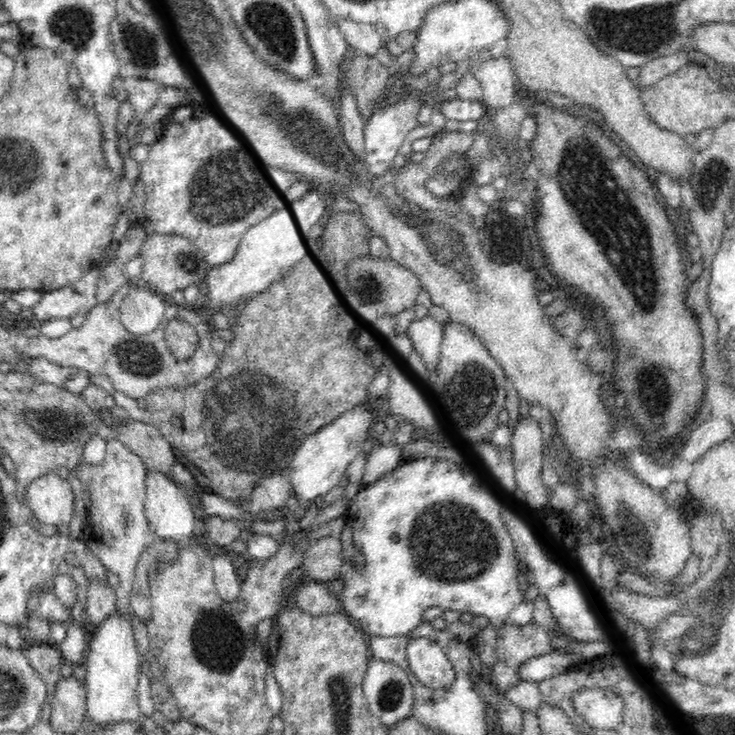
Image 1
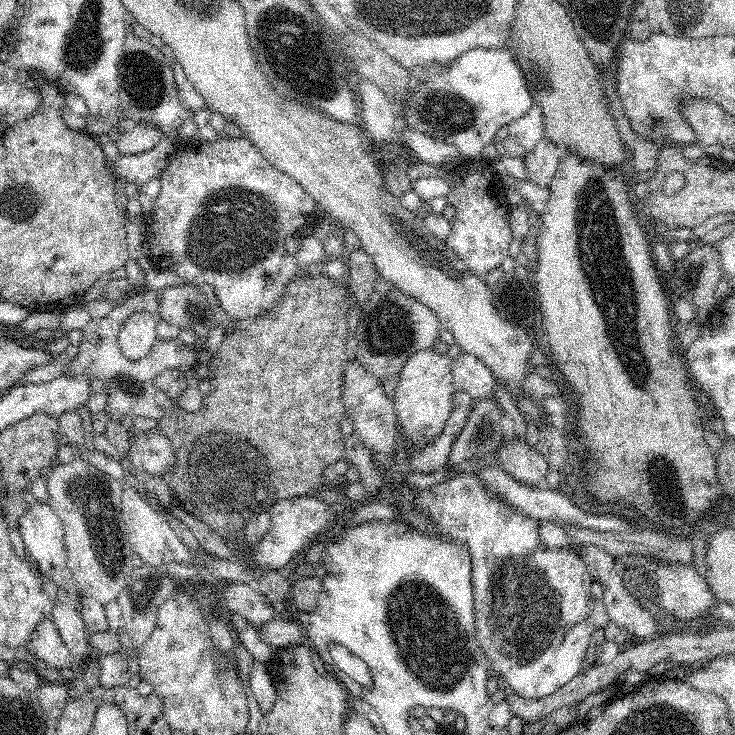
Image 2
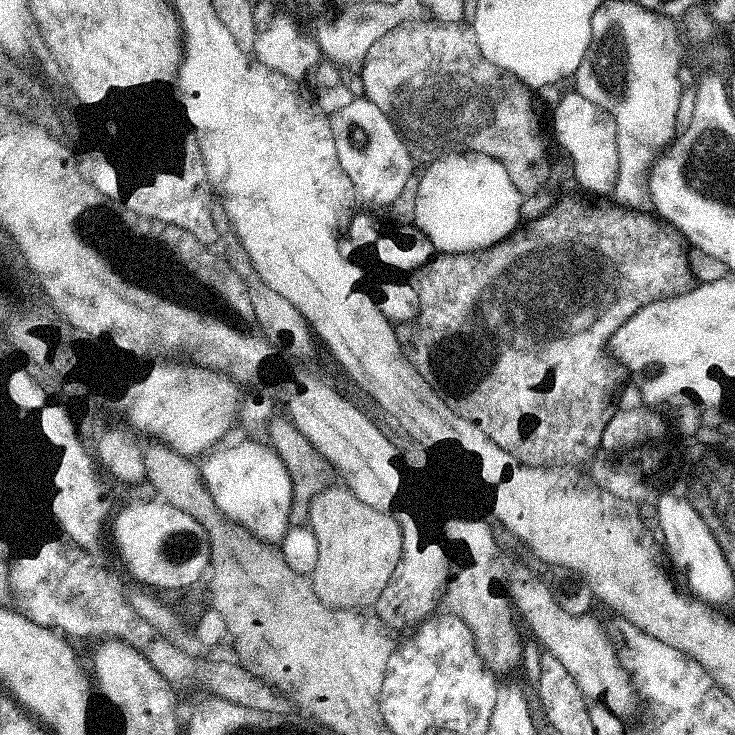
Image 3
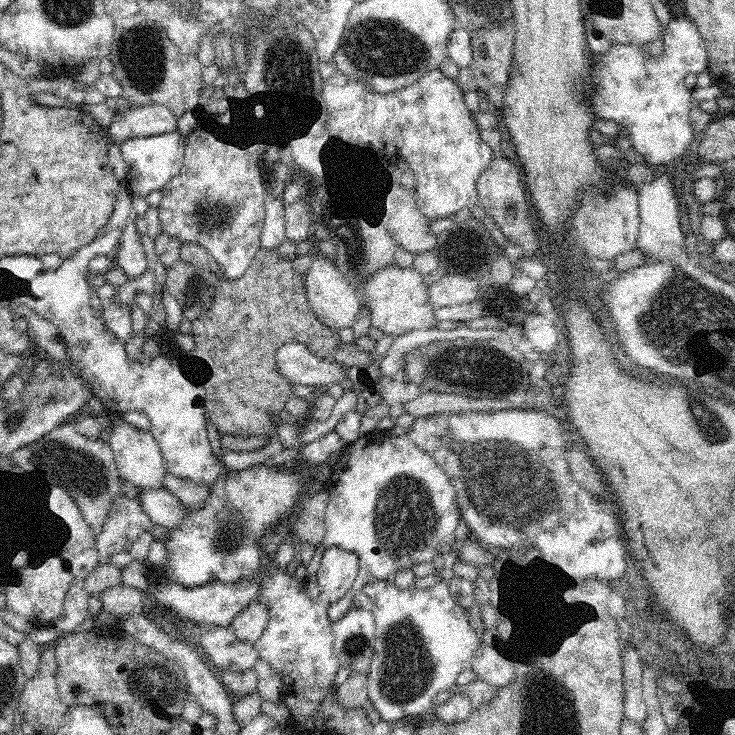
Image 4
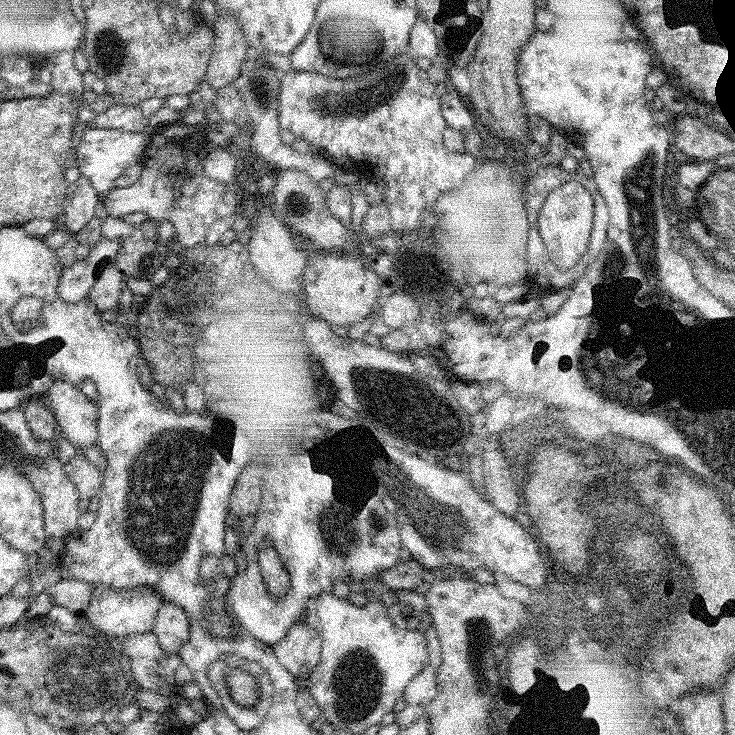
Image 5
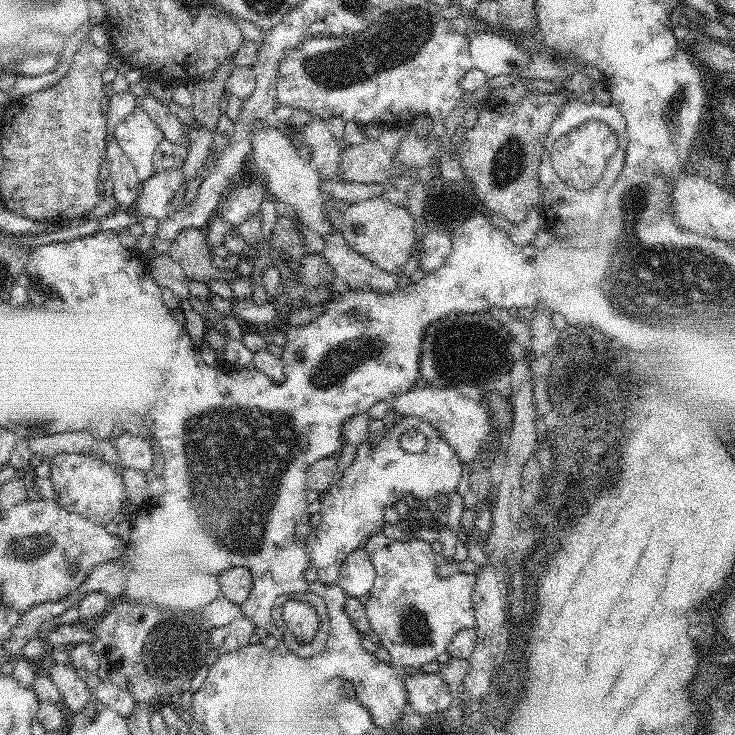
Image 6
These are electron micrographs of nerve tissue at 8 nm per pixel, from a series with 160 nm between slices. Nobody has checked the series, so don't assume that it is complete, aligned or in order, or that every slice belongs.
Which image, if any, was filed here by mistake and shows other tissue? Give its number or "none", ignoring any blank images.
3

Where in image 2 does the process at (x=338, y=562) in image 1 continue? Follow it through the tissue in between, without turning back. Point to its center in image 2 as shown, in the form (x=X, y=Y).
(x=304, y=590)

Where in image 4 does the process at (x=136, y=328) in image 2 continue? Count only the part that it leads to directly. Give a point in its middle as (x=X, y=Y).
(x=132, y=258)

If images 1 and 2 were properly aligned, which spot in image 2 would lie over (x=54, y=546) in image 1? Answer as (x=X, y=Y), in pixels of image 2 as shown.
(x=43, y=586)

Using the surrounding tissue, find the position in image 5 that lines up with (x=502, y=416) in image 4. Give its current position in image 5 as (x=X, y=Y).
(x=445, y=476)

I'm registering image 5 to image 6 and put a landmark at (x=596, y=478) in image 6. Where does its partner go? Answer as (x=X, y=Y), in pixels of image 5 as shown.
(x=544, y=550)

